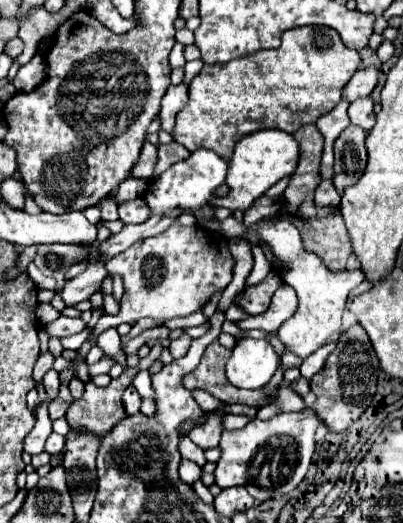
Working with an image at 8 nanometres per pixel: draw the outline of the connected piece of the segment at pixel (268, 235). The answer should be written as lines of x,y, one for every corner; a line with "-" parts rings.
228,216
220,222
220,232
226,238
244,238
252,246
266,244
270,250
274,250
274,268
282,274
282,280
298,294
298,308
294,316
290,316
278,330
278,338
286,348
290,348
300,358
308,358
322,344
326,344
328,338
340,334
348,294
364,280
364,272
360,270
360,266
342,272
328,270
328,266
324,266
324,262
314,252
304,250
296,226
292,226
292,222
284,218
266,218
256,222
254,226
244,226
244,222

